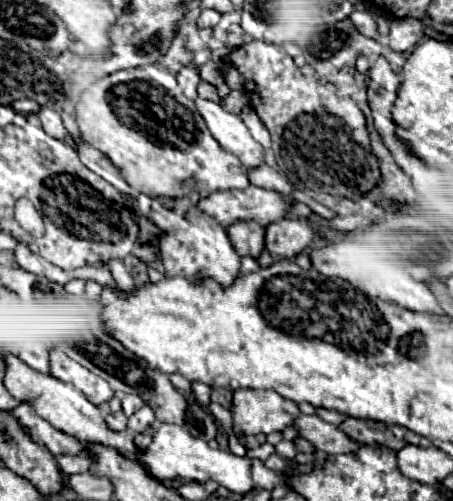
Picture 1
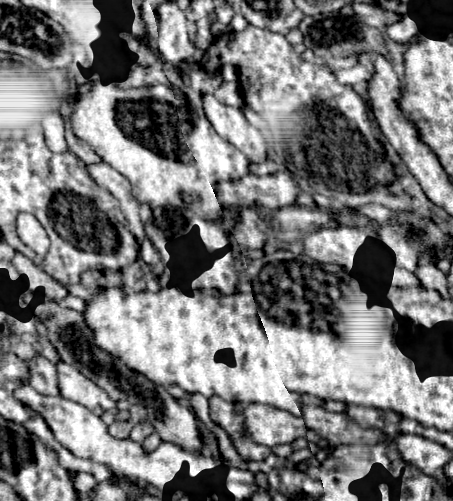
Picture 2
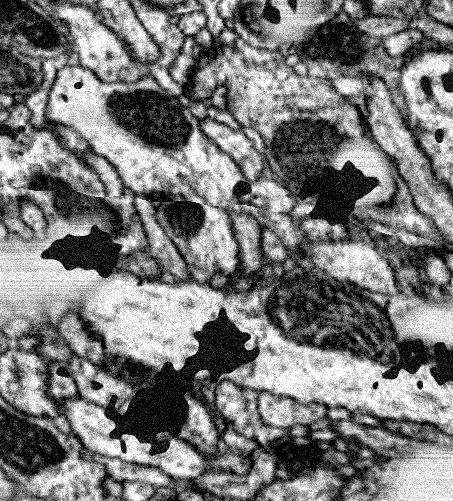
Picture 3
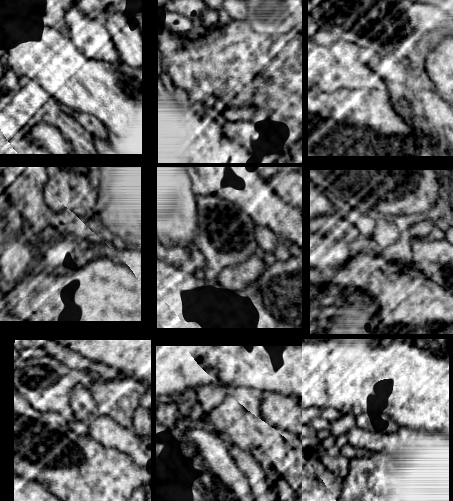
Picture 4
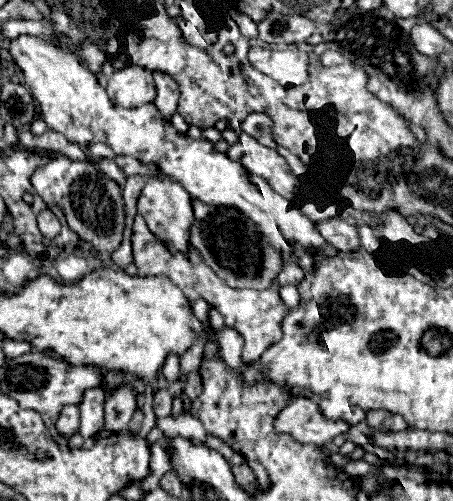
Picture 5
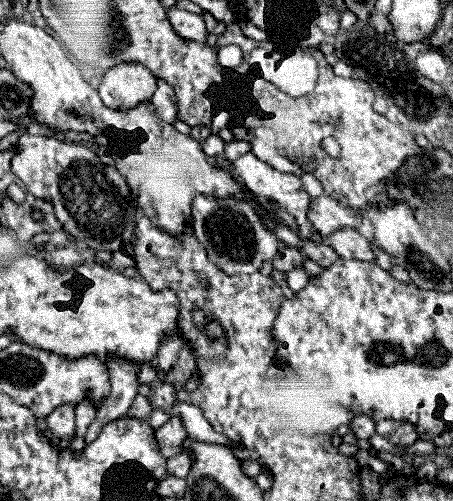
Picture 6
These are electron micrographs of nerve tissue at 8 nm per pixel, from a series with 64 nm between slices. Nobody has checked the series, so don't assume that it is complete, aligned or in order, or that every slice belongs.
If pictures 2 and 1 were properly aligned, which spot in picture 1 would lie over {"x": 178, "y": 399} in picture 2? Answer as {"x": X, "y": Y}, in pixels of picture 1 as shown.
{"x": 174, "y": 386}

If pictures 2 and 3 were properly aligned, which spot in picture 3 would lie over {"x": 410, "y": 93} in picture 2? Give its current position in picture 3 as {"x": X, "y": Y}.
{"x": 402, "y": 100}

